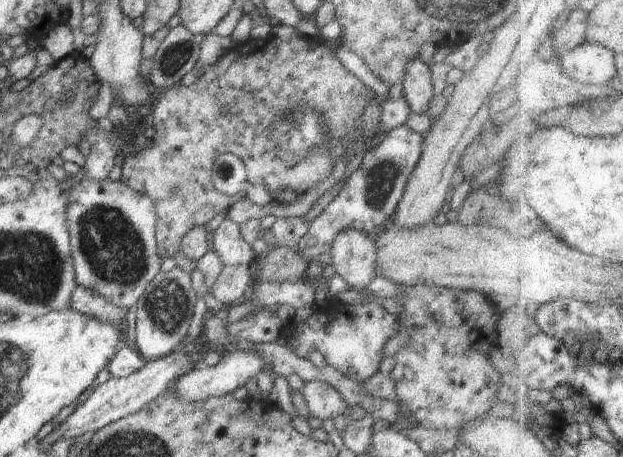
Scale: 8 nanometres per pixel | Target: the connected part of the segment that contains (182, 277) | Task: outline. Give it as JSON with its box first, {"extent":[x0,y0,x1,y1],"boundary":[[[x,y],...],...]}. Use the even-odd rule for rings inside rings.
{"extent":[134,266,197,361],"boundary":[[[175,266],[171,271],[158,271],[154,281],[146,285],[136,303],[136,343],[134,349],[146,361],[156,361],[181,348],[194,315],[197,293],[192,287],[191,275]]]}

